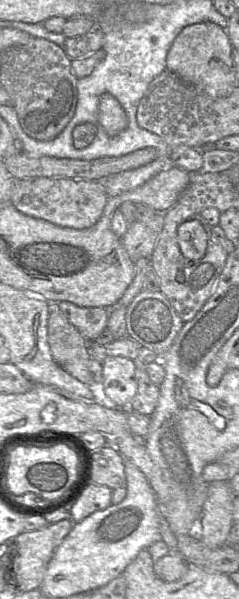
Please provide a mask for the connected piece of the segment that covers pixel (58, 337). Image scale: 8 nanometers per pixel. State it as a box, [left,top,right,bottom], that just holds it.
[47,301,94,386]

